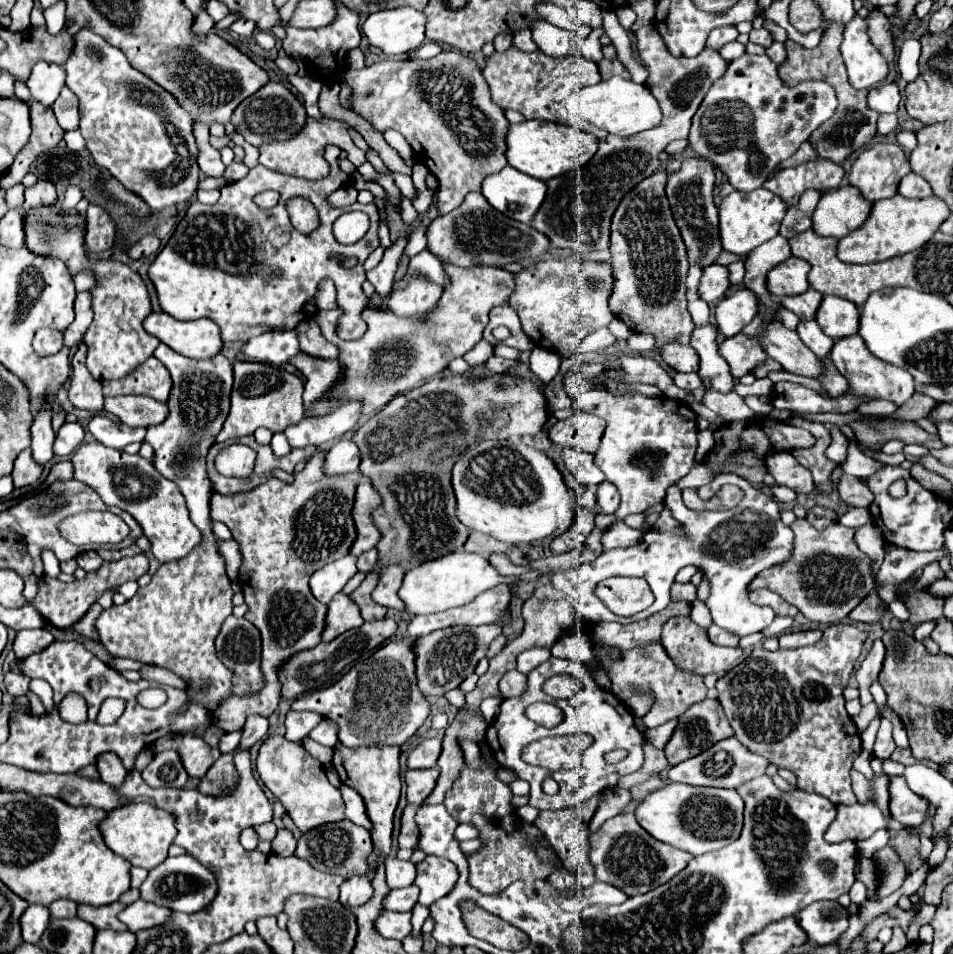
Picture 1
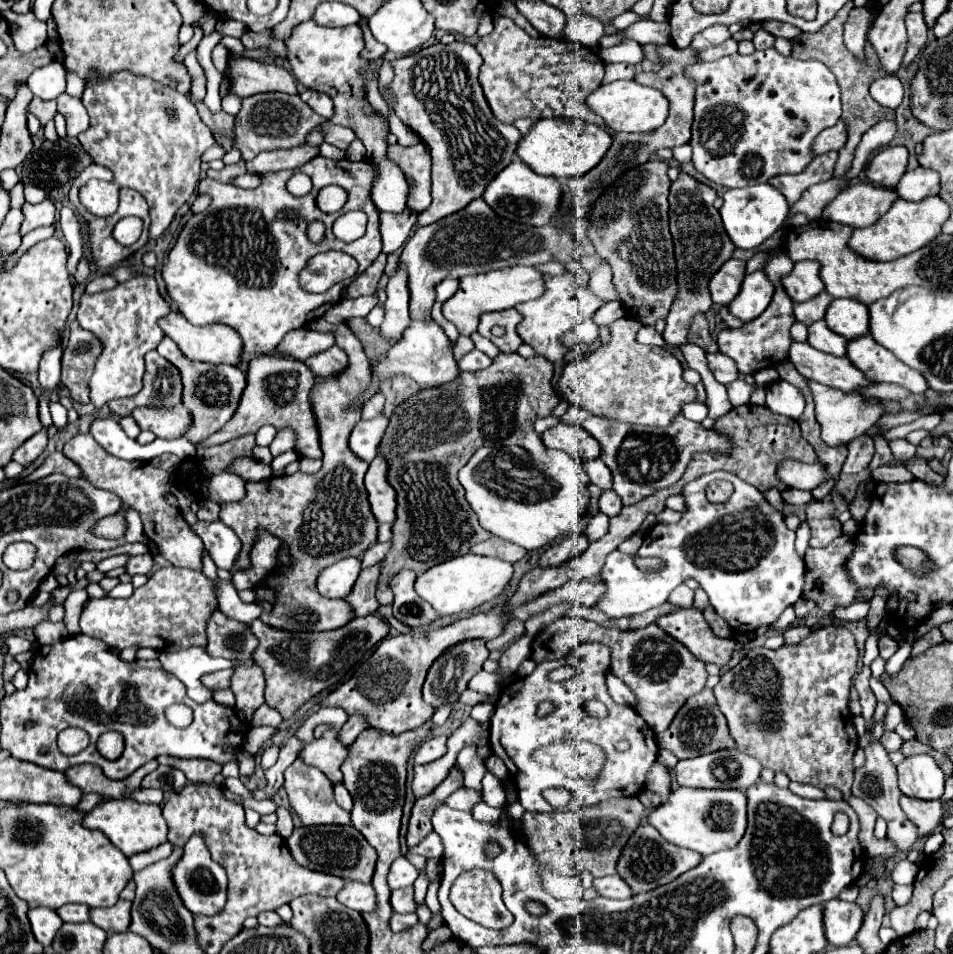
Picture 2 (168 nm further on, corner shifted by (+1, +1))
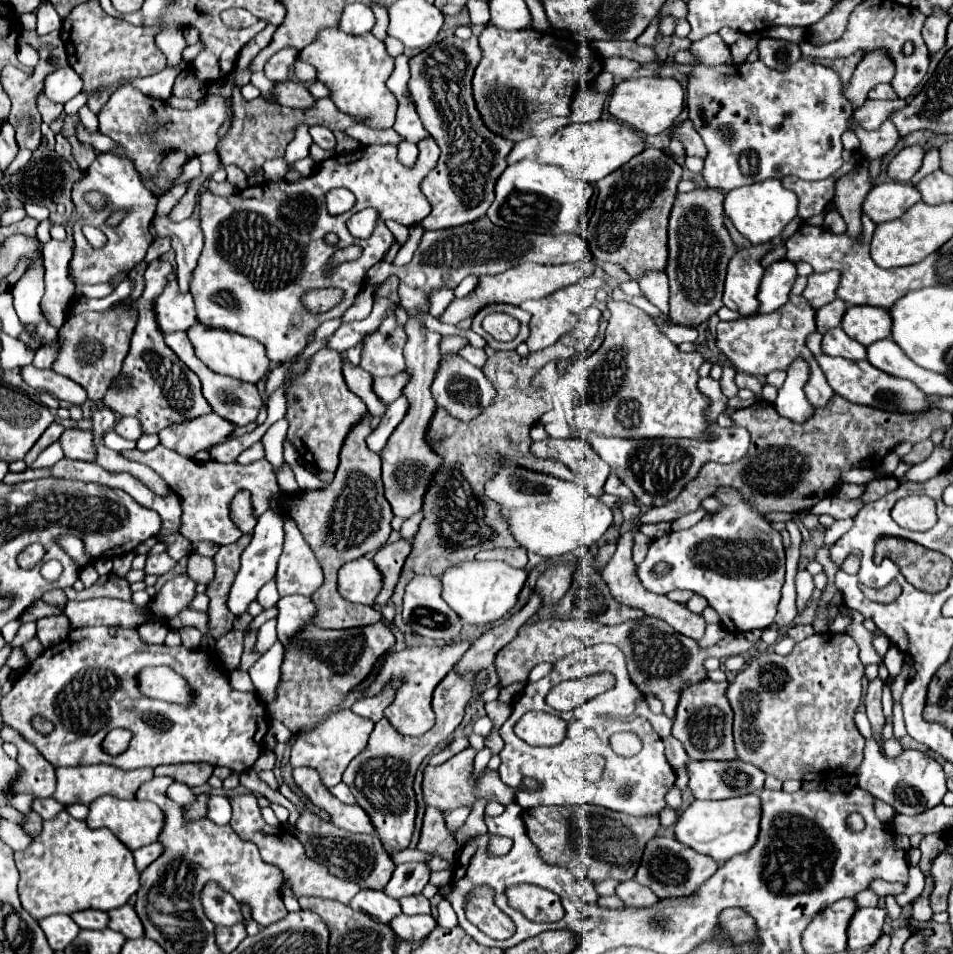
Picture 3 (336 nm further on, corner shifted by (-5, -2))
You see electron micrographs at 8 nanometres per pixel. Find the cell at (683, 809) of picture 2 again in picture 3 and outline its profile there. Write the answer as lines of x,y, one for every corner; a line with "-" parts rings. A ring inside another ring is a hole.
742,795
734,799
722,801
692,801
674,823
674,837
692,847
694,851
712,857
716,863
724,863
730,857
748,851
756,837
760,825
760,797
758,795

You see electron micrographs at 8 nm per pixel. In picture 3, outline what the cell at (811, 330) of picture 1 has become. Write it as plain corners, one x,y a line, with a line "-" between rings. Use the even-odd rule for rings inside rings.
834,327
824,333
822,351
830,357
844,357
844,359
852,359
852,361
858,361
854,357
866,357
866,347
860,345
858,341
850,339
842,331
842,327

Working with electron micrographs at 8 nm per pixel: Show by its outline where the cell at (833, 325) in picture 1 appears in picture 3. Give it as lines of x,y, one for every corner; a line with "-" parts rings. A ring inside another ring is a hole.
848,307
842,319
842,329
848,337
862,345
890,337
890,313
882,307

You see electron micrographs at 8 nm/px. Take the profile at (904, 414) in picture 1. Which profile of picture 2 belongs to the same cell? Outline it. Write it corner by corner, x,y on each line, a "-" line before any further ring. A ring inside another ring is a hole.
857,440
856,448
849,448
848,444
847,449
848,455
842,467
842,472
846,474
858,474
865,470
875,453
874,444
857,443

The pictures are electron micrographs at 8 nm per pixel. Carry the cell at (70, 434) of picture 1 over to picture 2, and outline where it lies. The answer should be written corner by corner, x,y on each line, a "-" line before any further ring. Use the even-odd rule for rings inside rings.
50,402
50,414
52,414
52,420
58,426
58,430
64,430
64,426
68,424
66,408
60,402

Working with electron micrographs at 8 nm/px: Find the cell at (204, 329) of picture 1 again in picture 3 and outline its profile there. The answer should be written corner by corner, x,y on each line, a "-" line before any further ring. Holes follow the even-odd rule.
194,323
192,327
188,327
186,335
196,351
196,357
202,363
206,363
212,371
218,371
222,375
230,375
230,377
236,377
248,383
256,383
268,371
266,349
260,341
254,341
252,337
244,337
244,335
222,331
222,329
210,329
202,323

